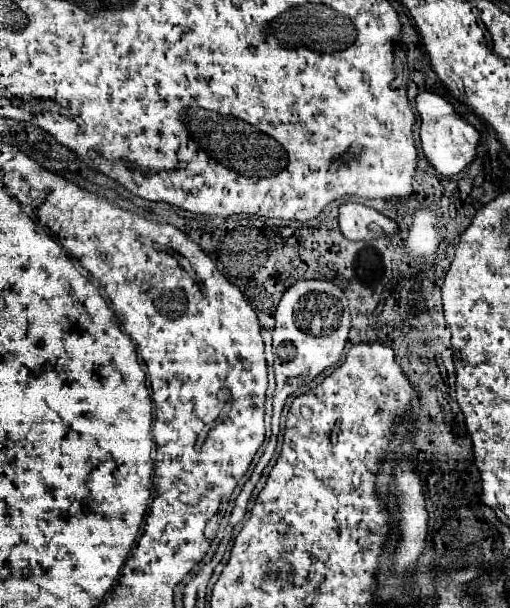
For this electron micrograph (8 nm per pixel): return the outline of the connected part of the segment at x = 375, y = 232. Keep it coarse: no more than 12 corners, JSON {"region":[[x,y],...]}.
{"region":[[361,203],[341,205],[341,233],[353,241],[393,235],[395,221]]}

